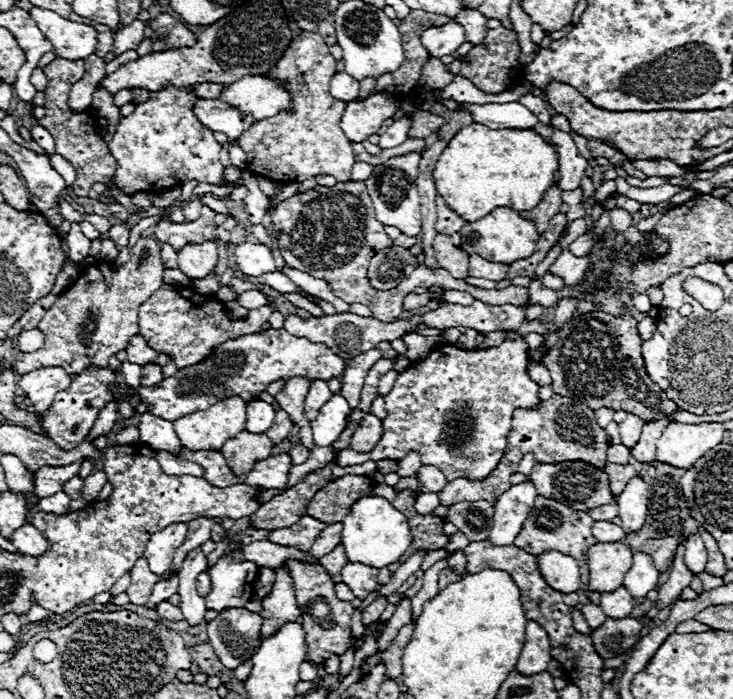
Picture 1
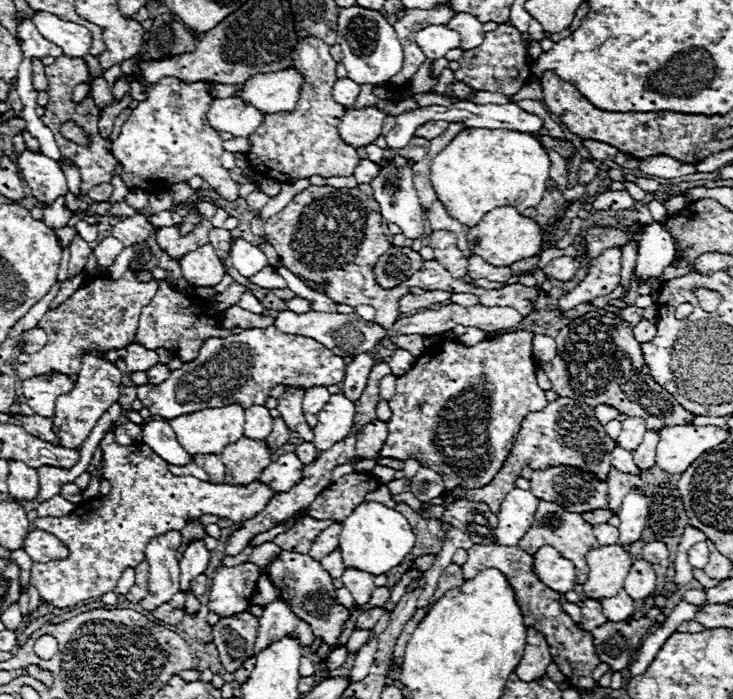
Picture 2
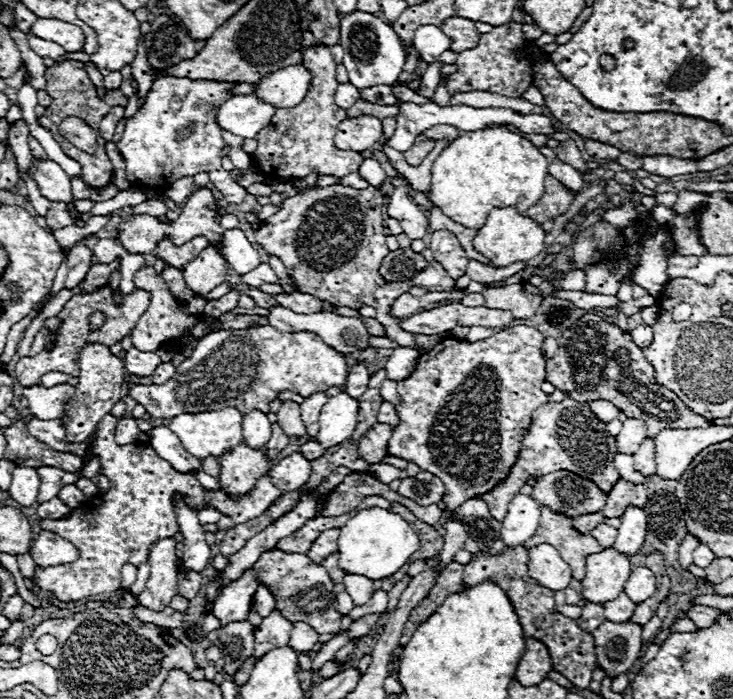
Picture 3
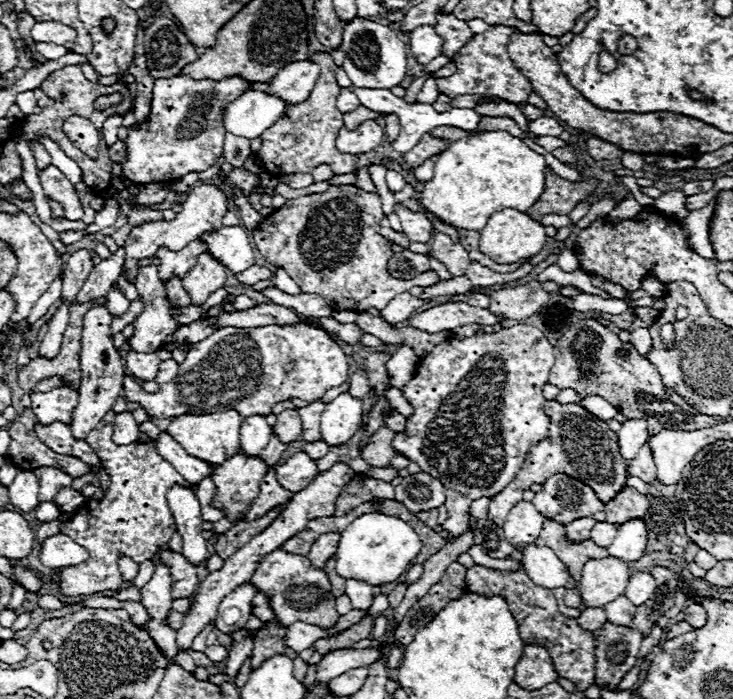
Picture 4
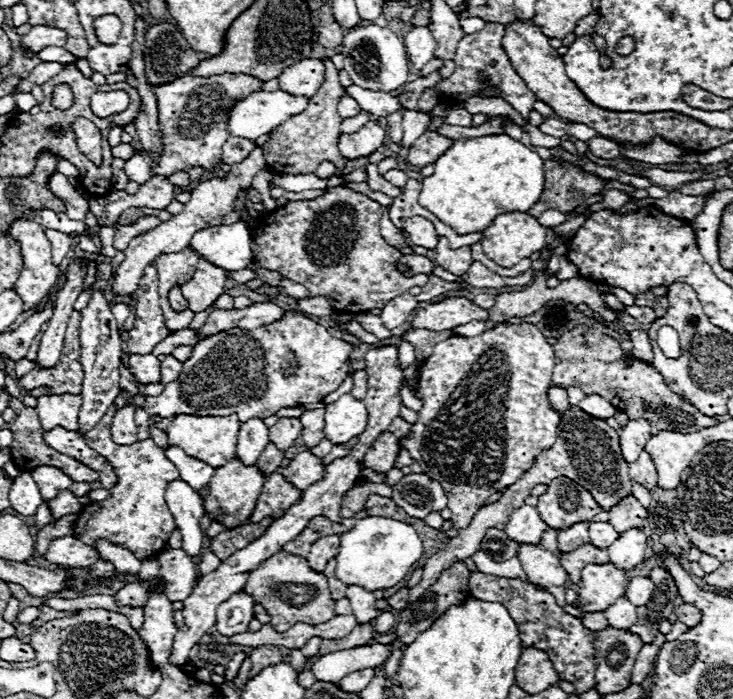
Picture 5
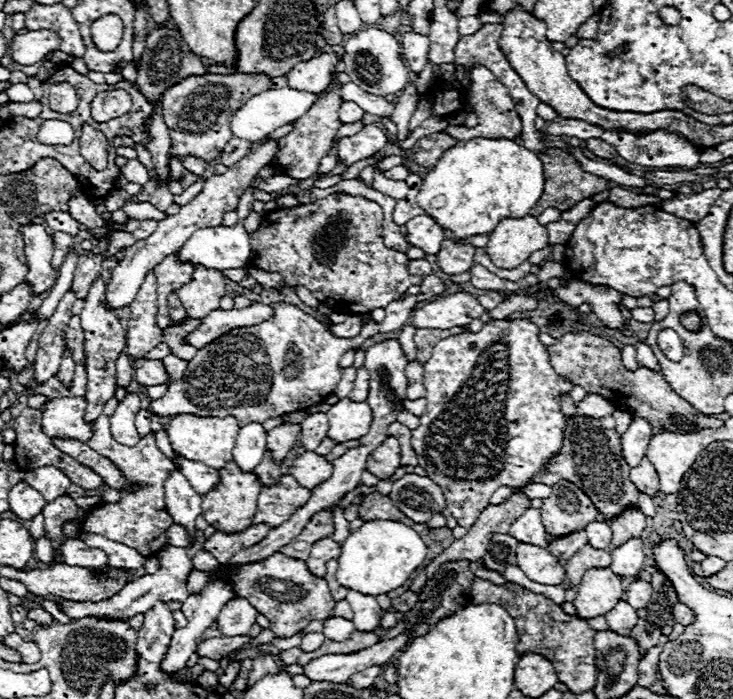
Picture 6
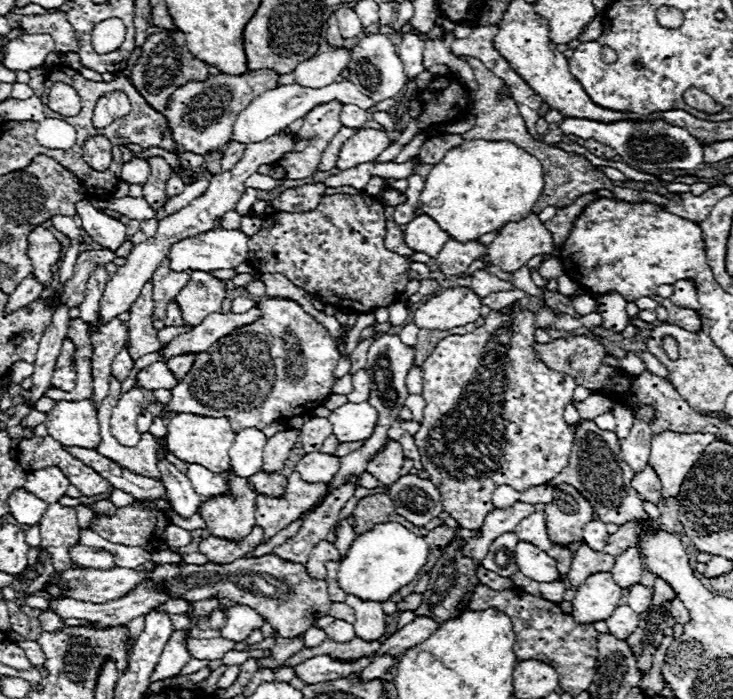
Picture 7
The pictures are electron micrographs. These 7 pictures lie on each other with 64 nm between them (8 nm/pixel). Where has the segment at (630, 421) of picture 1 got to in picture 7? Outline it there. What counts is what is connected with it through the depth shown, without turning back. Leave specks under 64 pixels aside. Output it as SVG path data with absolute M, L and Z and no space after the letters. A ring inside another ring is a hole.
M636 420L632 430L630 430L630 436L620 440L620 446L622 446L622 458L624 462L628 462L628 466L634 470L634 472L640 472L644 470L644 466L648 464L648 458L650 458L650 440L652 440L652 430L648 424Z

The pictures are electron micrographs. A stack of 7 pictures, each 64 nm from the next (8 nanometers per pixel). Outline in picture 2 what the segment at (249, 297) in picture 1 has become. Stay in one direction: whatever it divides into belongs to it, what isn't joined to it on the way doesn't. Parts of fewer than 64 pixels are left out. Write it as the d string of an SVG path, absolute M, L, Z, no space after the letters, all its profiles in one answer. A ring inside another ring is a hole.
M244 292L244 294L242 294L238 306L244 308L244 310L250 310L250 312L254 312L254 314L262 314L262 312L264 312L264 306L262 306L262 304L258 302L258 298L252 296L250 292Z

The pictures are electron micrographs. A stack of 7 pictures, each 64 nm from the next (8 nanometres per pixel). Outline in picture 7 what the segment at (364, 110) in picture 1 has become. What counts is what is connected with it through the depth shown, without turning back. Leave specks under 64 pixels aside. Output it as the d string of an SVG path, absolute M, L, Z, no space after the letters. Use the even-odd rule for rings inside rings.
M362 128L352 138L348 138L340 150L340 156L336 160L338 170L348 170L364 162L376 160L386 148L390 146L390 140L384 130L374 128Z

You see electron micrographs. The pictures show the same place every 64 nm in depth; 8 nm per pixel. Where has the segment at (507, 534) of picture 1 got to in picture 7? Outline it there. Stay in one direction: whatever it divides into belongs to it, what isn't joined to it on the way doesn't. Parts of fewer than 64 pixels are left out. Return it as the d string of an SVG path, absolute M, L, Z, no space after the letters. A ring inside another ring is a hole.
M534 512L528 518L524 518L512 532L524 542L532 542L534 546L540 546L540 550L544 550L544 552L548 552L552 548L542 512Z

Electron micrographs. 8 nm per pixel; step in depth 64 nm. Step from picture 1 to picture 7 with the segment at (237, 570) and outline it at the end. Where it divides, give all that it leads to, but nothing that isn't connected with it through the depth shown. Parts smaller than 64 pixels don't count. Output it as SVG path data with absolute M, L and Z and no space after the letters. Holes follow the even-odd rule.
M230 606L226 608L226 614L228 622L220 630L220 636L230 638L234 642L244 642L254 630L264 626L264 618L248 606Z

